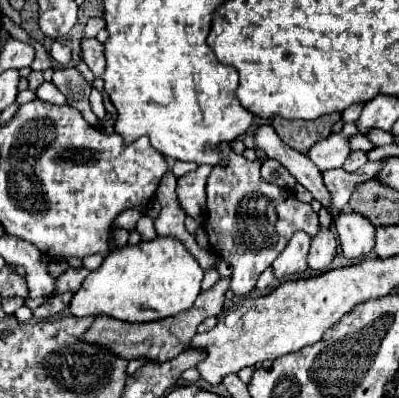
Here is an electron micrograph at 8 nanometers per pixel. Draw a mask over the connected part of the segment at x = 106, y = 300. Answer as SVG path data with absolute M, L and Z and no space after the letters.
M158 236L136 246L114 248L100 268L92 270L70 300L74 316L108 314L126 322L152 322L188 310L200 294L204 270L178 238Z

